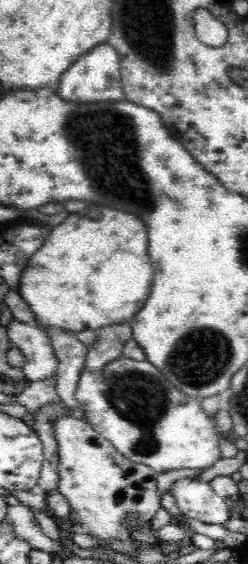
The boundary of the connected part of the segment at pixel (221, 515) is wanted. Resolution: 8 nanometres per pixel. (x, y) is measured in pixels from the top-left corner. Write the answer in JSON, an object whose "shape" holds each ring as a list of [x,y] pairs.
{"shape":[[[185,477],[175,481],[168,490],[174,497],[179,512],[186,519],[226,525],[232,518],[229,501],[215,494],[209,482],[196,477]]]}

